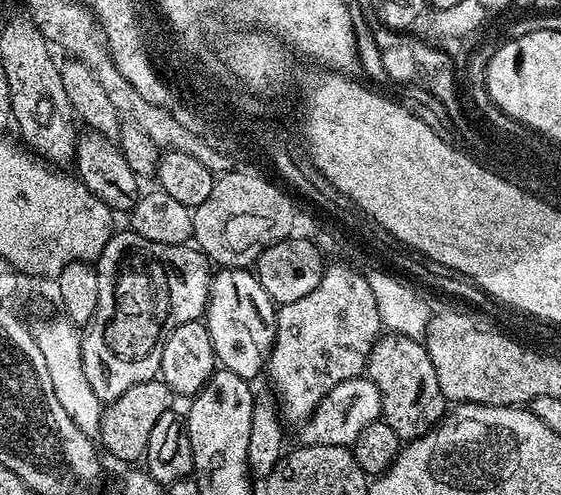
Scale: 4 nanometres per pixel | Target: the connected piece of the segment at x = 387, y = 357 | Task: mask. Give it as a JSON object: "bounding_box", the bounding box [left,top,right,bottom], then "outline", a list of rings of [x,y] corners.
{"bounding_box":[365,334,448,442],"outline":[[[395,334],[379,336],[378,341],[374,343],[374,348],[370,351],[365,375],[380,390],[381,419],[386,421],[402,442],[409,442],[428,434],[428,430],[435,428],[448,411],[448,401],[436,382],[436,370],[432,366],[432,358],[428,358],[426,345],[421,339]]]}

